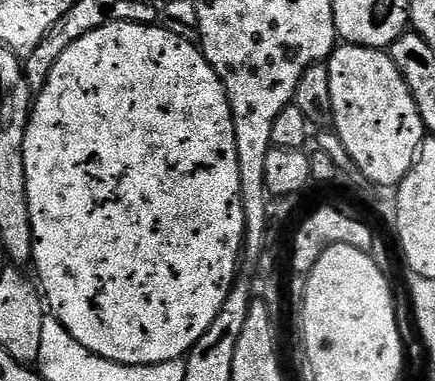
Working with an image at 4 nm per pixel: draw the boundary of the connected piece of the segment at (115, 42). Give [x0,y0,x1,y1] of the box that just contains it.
[23,22,247,365]

